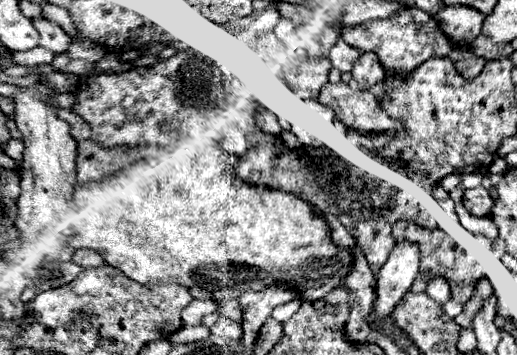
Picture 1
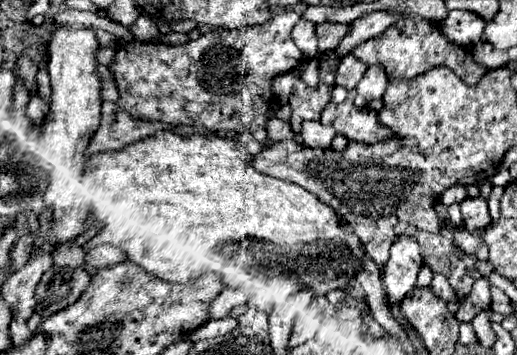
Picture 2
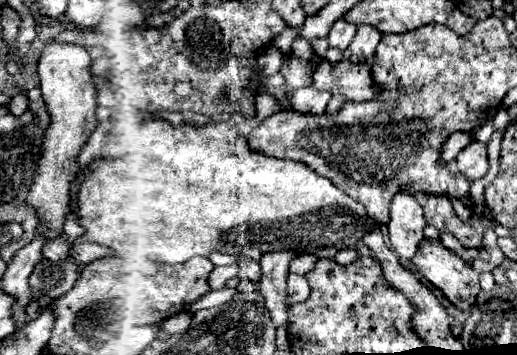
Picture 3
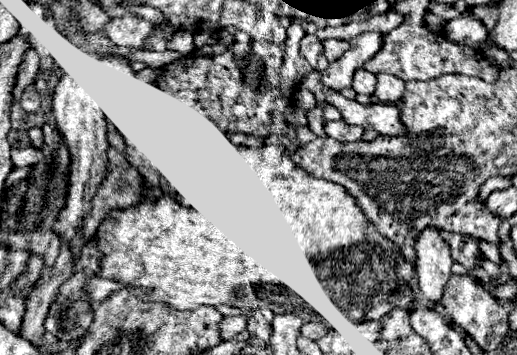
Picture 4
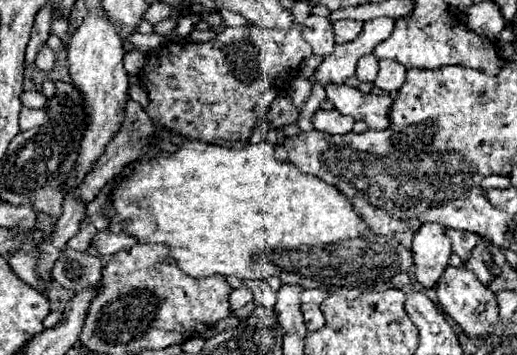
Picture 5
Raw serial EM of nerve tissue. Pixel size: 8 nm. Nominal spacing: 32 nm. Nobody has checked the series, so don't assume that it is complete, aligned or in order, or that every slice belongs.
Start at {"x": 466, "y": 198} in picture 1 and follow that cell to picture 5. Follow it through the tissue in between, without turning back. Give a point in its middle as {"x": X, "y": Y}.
{"x": 510, "y": 200}

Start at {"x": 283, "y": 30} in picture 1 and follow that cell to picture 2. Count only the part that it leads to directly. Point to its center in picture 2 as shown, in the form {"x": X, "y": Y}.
{"x": 304, "y": 34}

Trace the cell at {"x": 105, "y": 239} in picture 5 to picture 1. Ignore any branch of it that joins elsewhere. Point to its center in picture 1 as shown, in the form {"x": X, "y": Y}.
{"x": 88, "y": 259}

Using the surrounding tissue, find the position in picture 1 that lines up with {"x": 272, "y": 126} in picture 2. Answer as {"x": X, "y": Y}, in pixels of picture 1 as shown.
{"x": 259, "y": 119}

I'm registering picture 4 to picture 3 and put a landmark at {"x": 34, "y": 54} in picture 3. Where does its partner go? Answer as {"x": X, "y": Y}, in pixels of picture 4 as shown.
{"x": 50, "y": 91}

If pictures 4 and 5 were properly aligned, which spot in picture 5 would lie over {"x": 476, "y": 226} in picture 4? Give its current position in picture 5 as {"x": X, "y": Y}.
{"x": 480, "y": 223}

